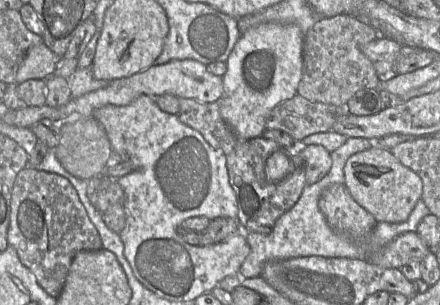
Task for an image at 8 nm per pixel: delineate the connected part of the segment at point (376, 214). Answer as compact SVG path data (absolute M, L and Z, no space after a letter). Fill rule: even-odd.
M371 147L352 155L344 166L344 177L344 185L353 199L377 222L406 221L422 197L423 182L419 175L404 166L390 150L383 147Z

